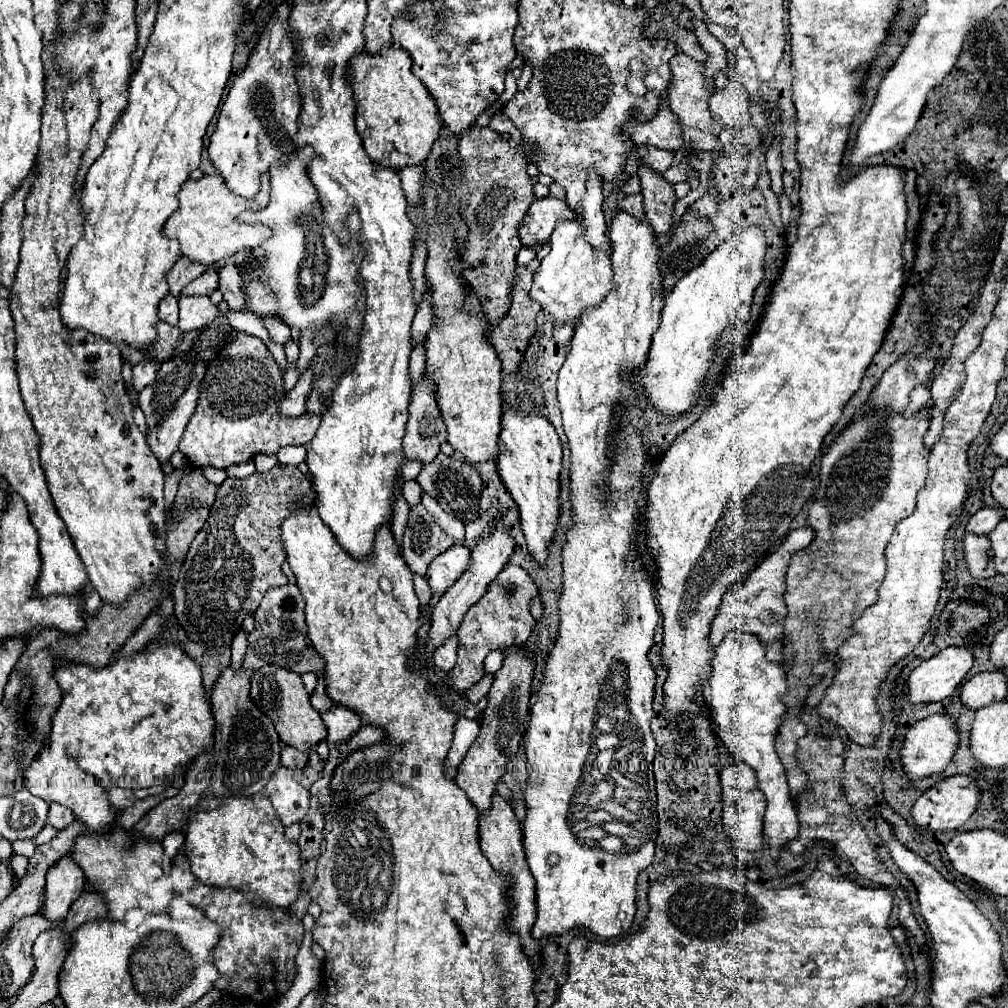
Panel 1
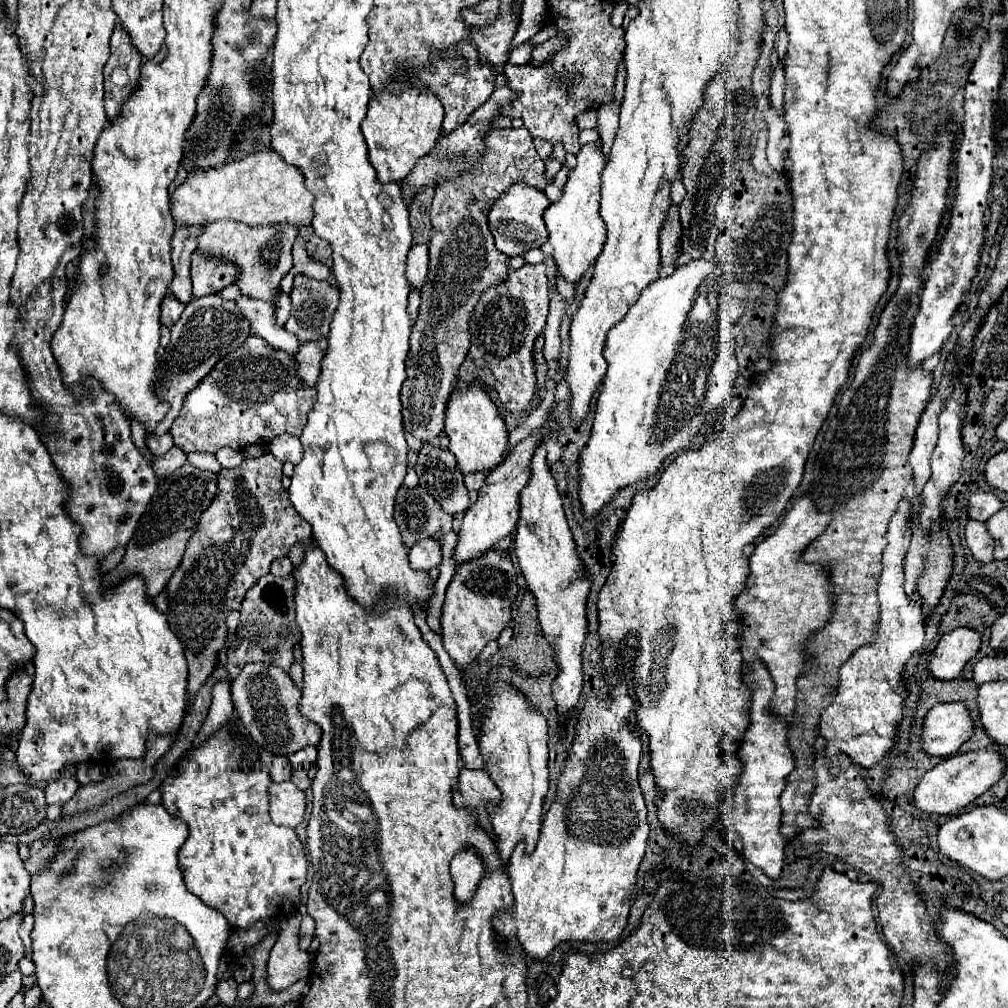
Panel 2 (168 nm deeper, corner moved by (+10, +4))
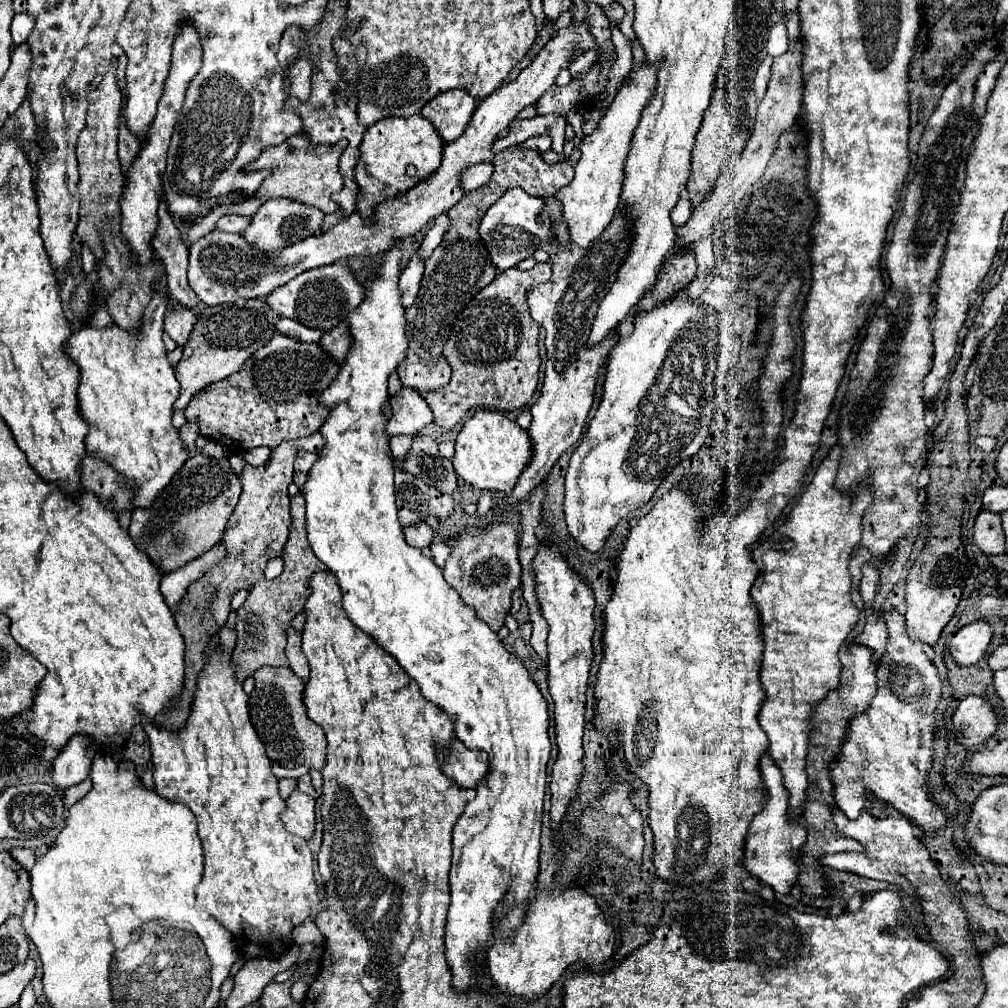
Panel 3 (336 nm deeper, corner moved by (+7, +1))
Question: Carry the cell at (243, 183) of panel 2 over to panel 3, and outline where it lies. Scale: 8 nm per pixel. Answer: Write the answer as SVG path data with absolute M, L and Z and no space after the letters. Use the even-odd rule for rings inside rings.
M297 133L291 139L283 141L281 145L271 145L265 147L259 159L249 165L251 171L271 167L273 173L269 173L261 185L261 189L253 197L263 197L267 199L277 199L277 197L289 197L301 203L311 203L325 213L335 213L339 211L339 205L331 199L333 193L339 193L343 187L343 175L339 171L339 157L343 149L347 147L347 141L339 141L335 145L317 145L311 147L311 141L307 139L305 133Z

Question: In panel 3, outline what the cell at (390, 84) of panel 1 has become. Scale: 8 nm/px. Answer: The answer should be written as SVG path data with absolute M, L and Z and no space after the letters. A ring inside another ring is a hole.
M421 115L409 119L381 119L373 123L359 145L359 161L355 167L355 181L359 185L357 211L363 219L375 217L375 207L387 199L395 199L416 183L427 179L441 165L443 141L433 125Z

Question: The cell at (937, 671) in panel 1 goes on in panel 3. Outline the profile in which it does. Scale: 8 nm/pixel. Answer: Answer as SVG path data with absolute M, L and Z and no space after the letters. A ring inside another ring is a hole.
M973 621L961 627L951 639L951 657L959 665L975 665L987 651L993 629L987 621Z

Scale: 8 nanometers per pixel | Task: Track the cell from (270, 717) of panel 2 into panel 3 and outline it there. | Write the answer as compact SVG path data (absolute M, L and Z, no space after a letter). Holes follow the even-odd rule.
M261 667L255 675L255 689L249 695L251 723L265 743L267 757L283 767L305 765L309 769L325 767L325 733L307 717L303 707L305 683L289 667Z

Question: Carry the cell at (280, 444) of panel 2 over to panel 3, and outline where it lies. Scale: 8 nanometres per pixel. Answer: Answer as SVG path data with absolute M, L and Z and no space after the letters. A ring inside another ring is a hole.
M299 451L299 455L297 455L297 459L295 459L295 463L293 463L293 469L295 469L295 473L297 471L303 471L303 473L307 473L313 465L315 465L315 461L317 461L319 457L315 455L315 453L307 453L307 451Z

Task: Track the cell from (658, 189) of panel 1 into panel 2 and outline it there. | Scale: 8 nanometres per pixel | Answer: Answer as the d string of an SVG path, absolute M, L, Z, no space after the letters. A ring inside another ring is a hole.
M670 204L666 210L666 218L660 230L660 256L662 264L670 266L676 260L676 244L680 238L680 218L678 218L678 204Z

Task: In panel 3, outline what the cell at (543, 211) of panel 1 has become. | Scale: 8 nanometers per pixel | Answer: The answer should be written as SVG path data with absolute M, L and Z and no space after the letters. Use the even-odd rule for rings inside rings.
M521 187L507 189L503 197L491 205L491 209L483 215L479 223L479 237L489 249L489 257L499 271L515 267L519 261L531 257L543 243L547 243L551 235L549 223L539 223L539 213L545 201L541 197L533 197L525 193Z

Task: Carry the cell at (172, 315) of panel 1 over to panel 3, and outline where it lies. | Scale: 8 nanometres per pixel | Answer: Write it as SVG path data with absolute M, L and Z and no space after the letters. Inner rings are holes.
M173 303L173 309L169 309L165 315L165 331L171 335L177 347L183 347L187 343L193 325L195 325L193 311L187 311L185 307L179 307L179 303Z

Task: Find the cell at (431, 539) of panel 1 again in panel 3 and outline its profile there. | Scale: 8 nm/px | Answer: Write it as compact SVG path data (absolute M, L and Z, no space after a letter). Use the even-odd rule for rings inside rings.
M395 469L395 497L401 525L423 521L427 515L449 521L455 507L455 501L449 495L399 469Z

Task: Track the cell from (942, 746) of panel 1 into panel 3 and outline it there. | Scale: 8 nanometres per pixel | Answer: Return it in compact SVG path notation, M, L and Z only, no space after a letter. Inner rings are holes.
M969 695L959 703L953 715L953 725L961 733L957 741L965 747L973 747L991 739L999 727L999 721L987 699Z

